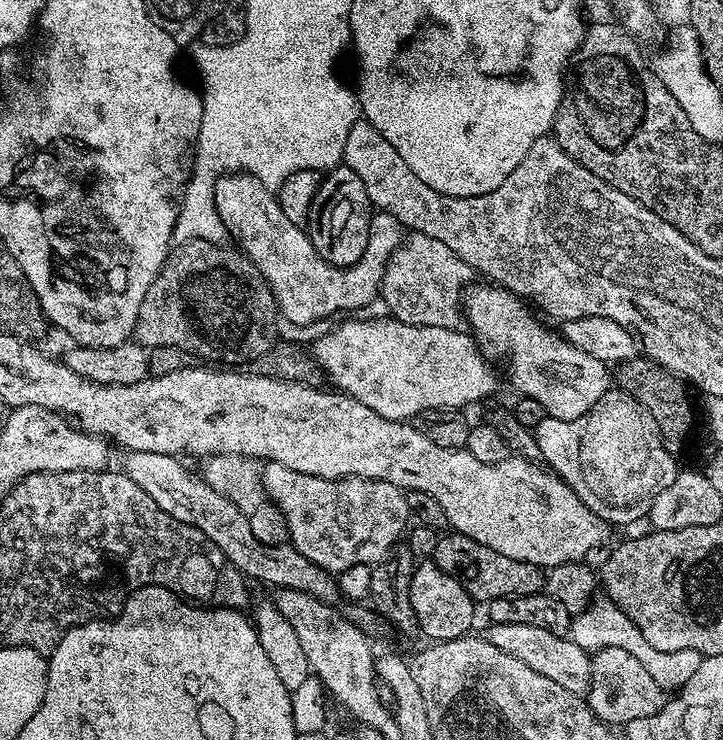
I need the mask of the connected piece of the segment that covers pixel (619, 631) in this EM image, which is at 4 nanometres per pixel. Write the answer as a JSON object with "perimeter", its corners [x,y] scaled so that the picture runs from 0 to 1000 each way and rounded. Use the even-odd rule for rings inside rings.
{"perimeter":[[[840,808],[820,809],[808,827],[794,832],[788,864],[801,876],[809,877],[815,882],[824,881],[830,876],[855,873],[855,878],[866,878],[871,884],[877,884],[877,889],[882,889],[882,895],[888,895],[888,900],[893,900],[893,905],[899,905],[905,922],[910,922],[913,928],[920,932],[939,932],[952,920],[954,911],[960,911],[960,905],[968,899],[971,891],[968,882],[960,878],[943,878],[942,881],[905,878],[905,873],[899,873],[899,868],[893,868],[893,862],[888,862],[882,846],[877,846],[877,841],[871,841],[867,830],[848,811]]]}

